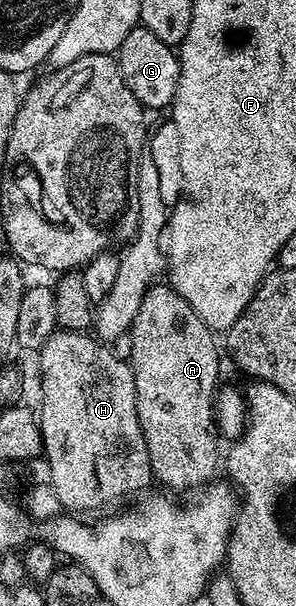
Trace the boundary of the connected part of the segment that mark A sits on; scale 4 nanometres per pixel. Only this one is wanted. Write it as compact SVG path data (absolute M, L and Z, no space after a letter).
M150 285L146 290L139 304L139 312L135 312L135 320L127 331L127 361L135 376L135 408L139 424L143 428L143 440L147 444L154 479L158 483L161 481L166 486L162 487L169 492L189 490L192 486L201 488L219 470L219 434L215 429L214 402L219 389L217 373L221 370L221 362L217 359L217 342L213 339L216 337L214 331L203 324L203 320L199 320L197 313L185 305L185 301L173 291L172 286L157 285Z

